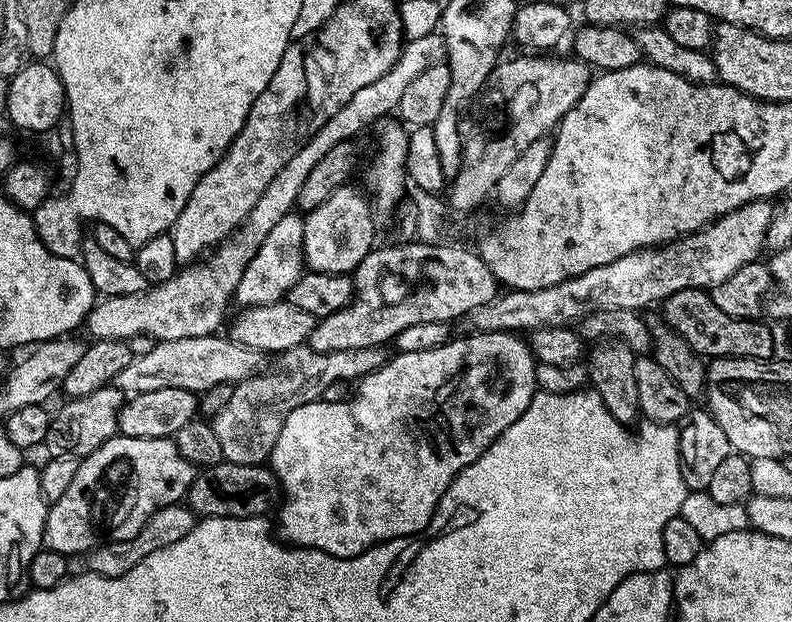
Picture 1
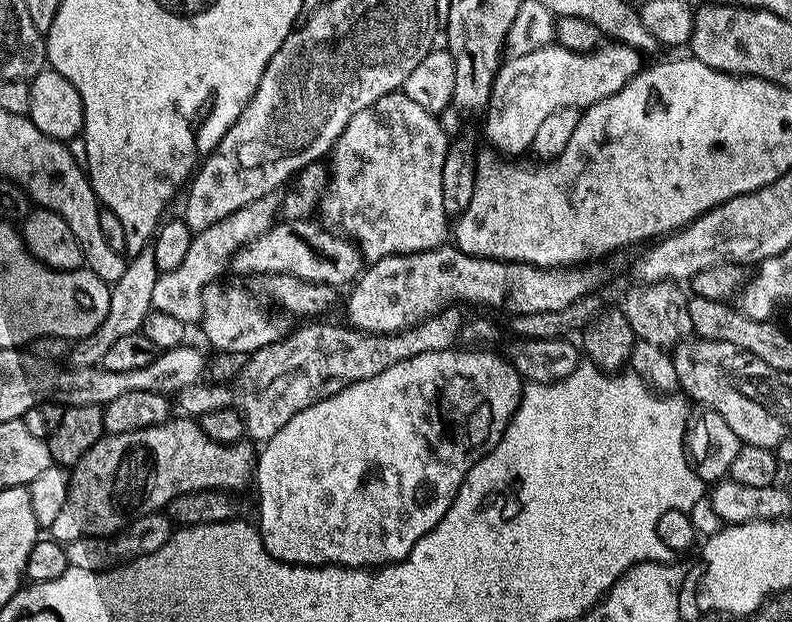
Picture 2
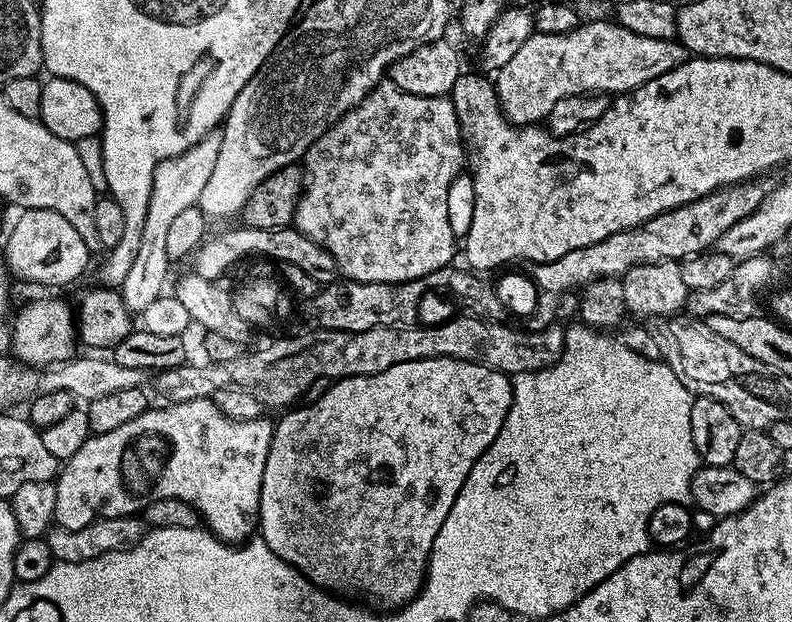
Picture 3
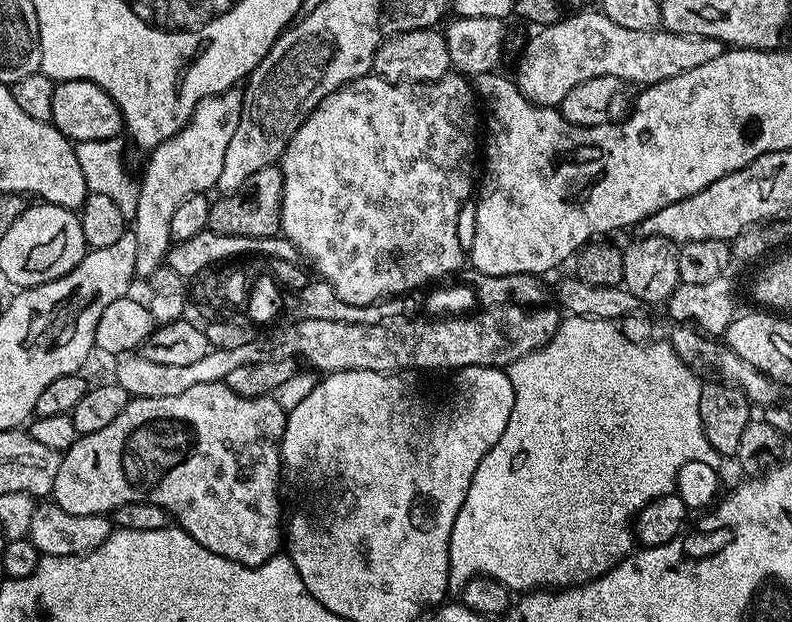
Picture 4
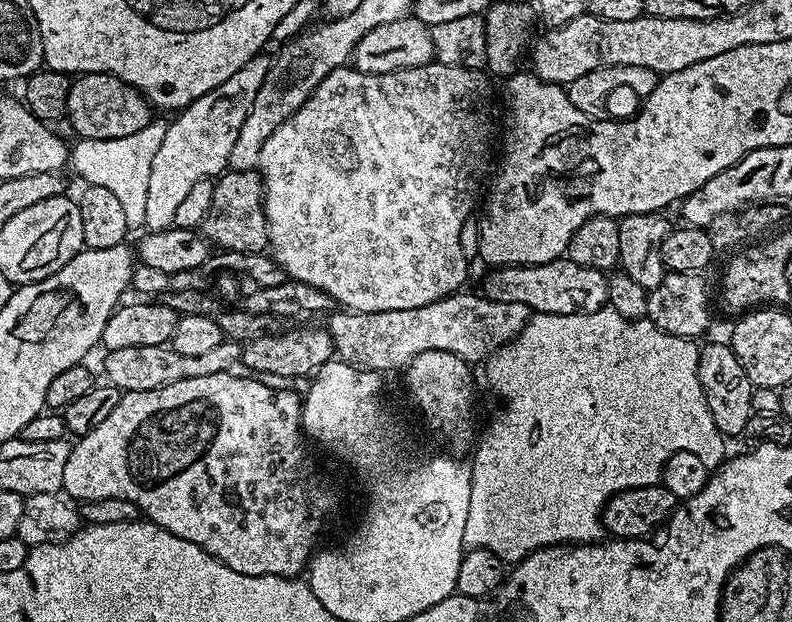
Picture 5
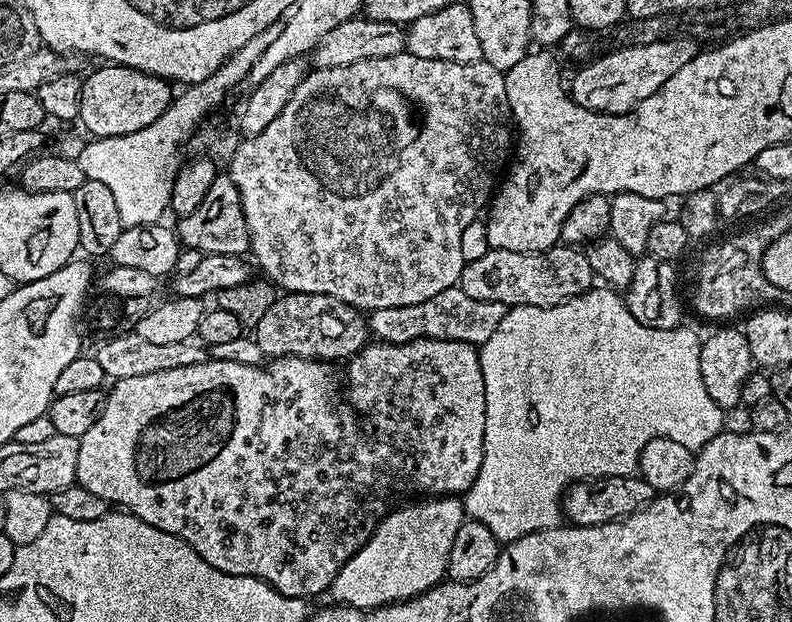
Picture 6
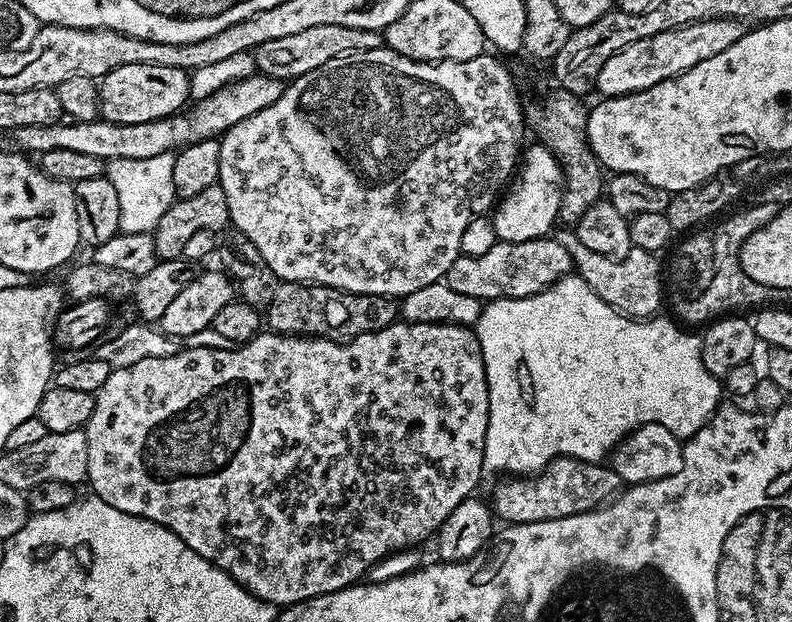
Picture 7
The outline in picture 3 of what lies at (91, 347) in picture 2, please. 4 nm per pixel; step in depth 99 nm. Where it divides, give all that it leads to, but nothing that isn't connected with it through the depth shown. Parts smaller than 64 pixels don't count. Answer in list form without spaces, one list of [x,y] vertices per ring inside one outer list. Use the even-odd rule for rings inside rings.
[[[219,131],[211,132],[206,138],[190,146],[190,150],[166,158],[166,162],[158,165],[152,175],[150,206],[144,208],[144,225],[135,241],[138,254],[132,256],[134,266],[130,266],[130,274],[126,274],[124,283],[118,288],[129,312],[141,314],[149,311],[155,305],[152,303],[163,294],[164,283],[168,280],[168,267],[170,267],[166,254],[166,237],[170,234],[170,226],[185,210],[199,205],[206,181],[210,179],[210,174],[214,174],[214,166],[218,159],[218,150],[222,147],[222,140]]]

